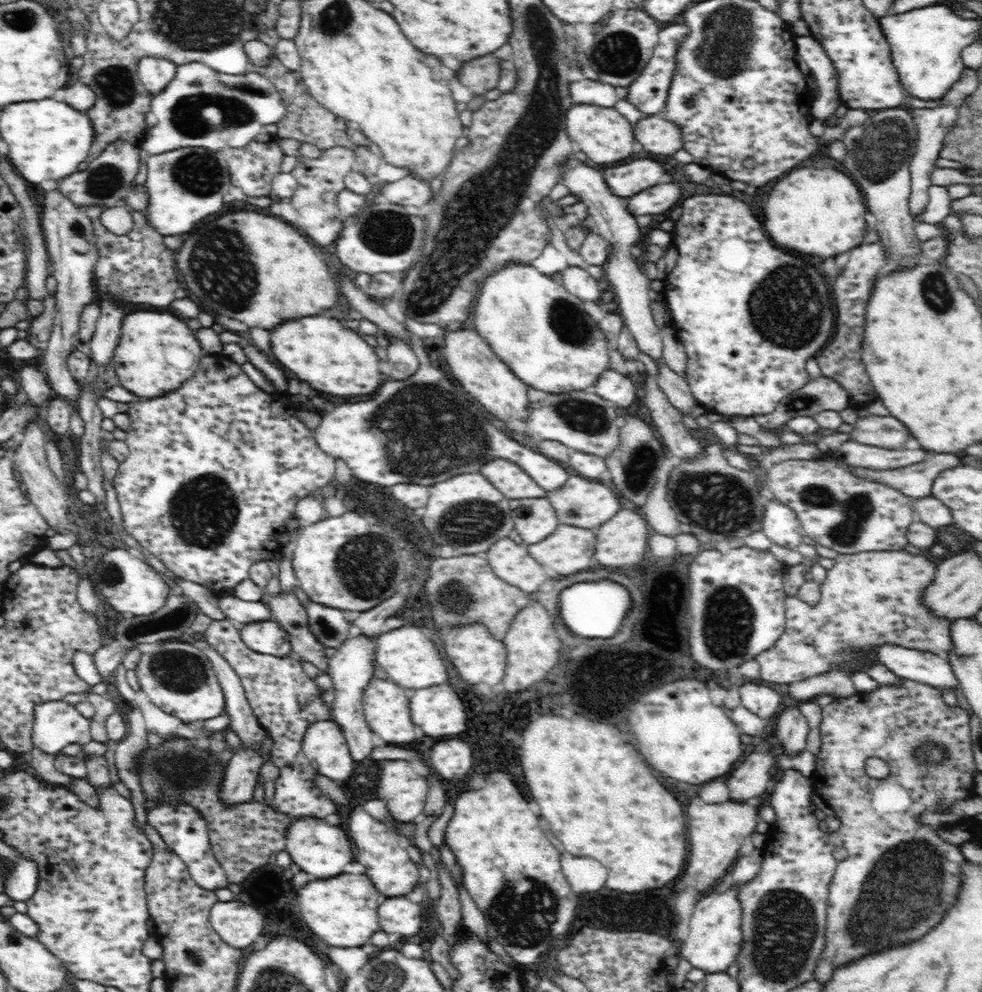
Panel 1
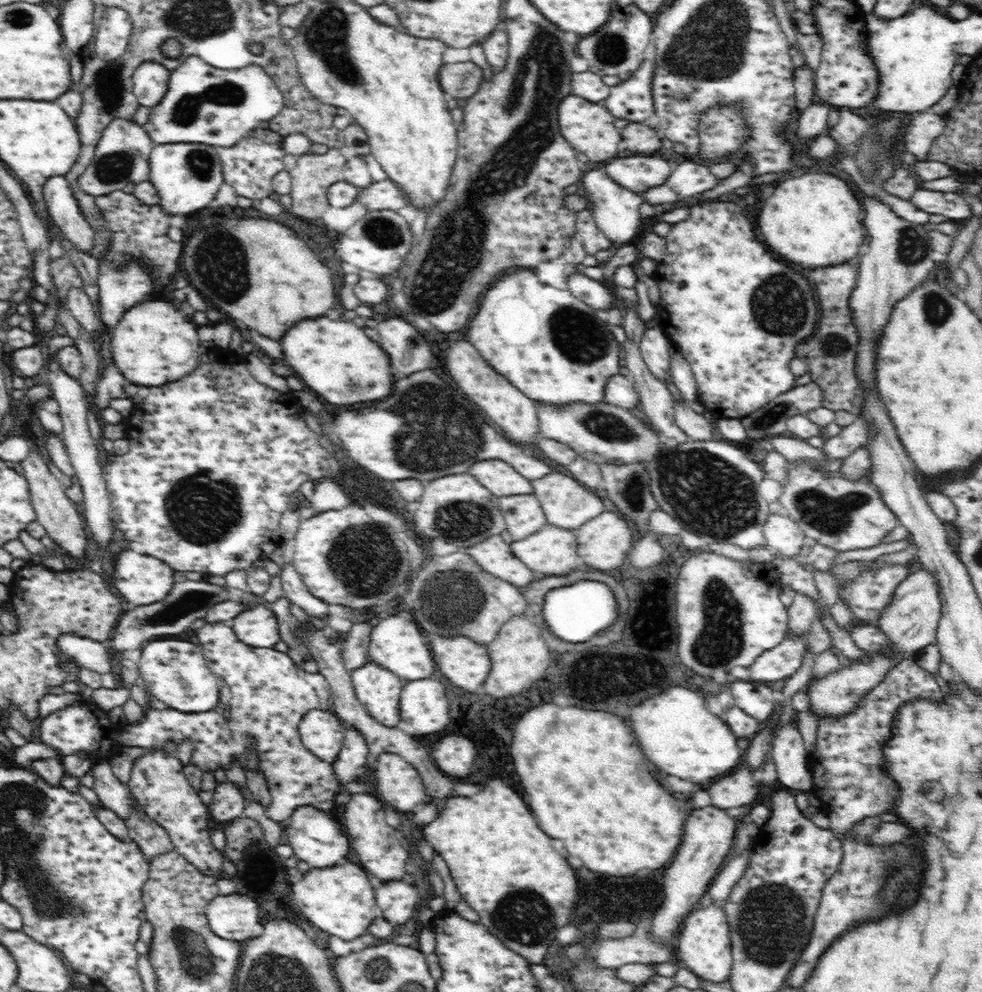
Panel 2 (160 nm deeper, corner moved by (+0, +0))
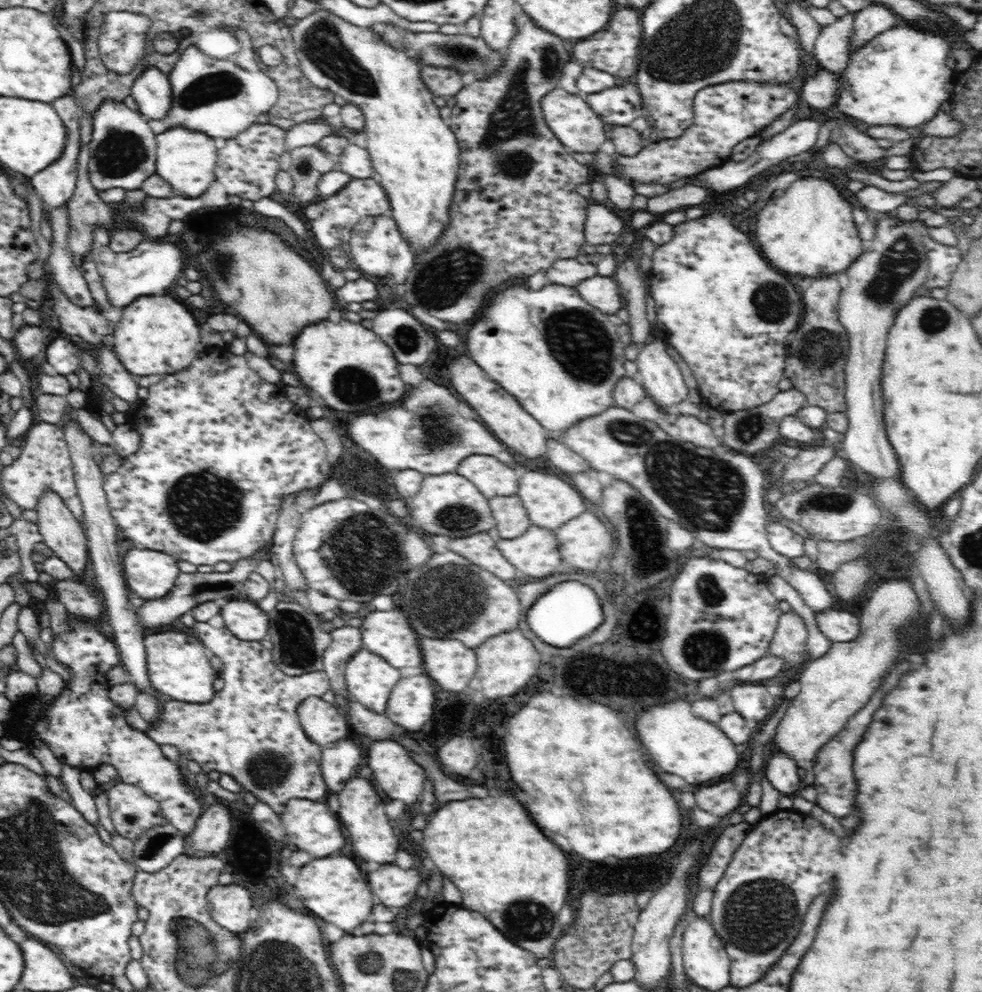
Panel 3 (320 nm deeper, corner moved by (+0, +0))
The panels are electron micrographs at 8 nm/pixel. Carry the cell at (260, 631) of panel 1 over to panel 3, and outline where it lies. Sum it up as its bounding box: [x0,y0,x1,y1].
[220,598,268,641]

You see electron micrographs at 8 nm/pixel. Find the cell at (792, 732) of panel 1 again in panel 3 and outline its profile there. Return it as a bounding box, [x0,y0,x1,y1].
[765,753,803,796]

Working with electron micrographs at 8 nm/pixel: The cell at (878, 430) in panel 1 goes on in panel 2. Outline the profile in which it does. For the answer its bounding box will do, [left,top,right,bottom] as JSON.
[820,416,868,461]

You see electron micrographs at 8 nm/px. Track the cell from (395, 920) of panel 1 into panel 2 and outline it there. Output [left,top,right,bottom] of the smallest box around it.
[374,880,421,924]

